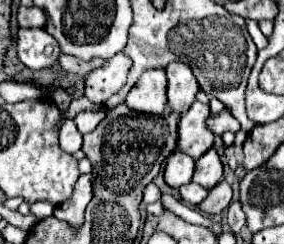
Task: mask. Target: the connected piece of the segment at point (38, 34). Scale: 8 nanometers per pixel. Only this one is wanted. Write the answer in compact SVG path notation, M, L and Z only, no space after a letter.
M19 29L17 53L25 67L33 71L51 67L61 55L59 43L45 29Z

